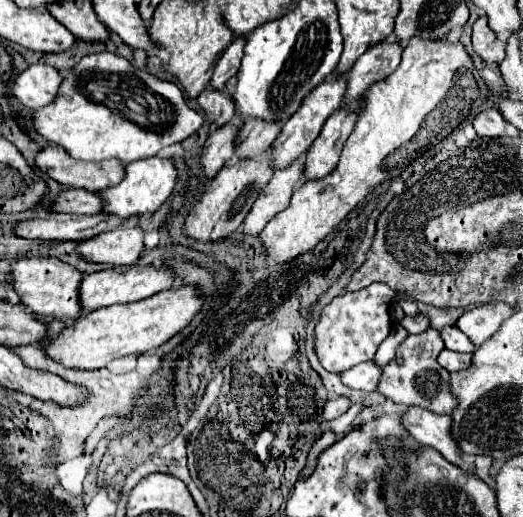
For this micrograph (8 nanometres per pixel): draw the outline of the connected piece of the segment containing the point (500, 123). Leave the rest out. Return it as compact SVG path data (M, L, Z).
M495 108L477 114L473 120L473 128L477 130L477 134L485 136L485 138L505 136L505 126L507 126L507 120Z

